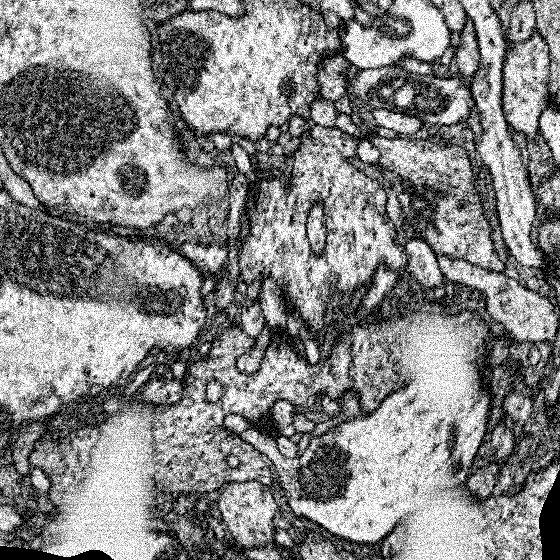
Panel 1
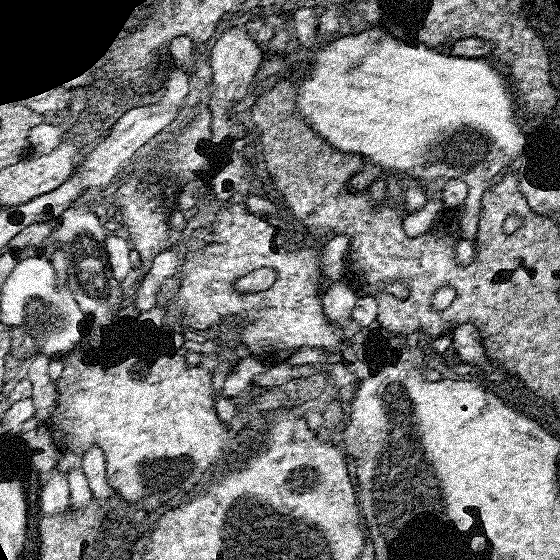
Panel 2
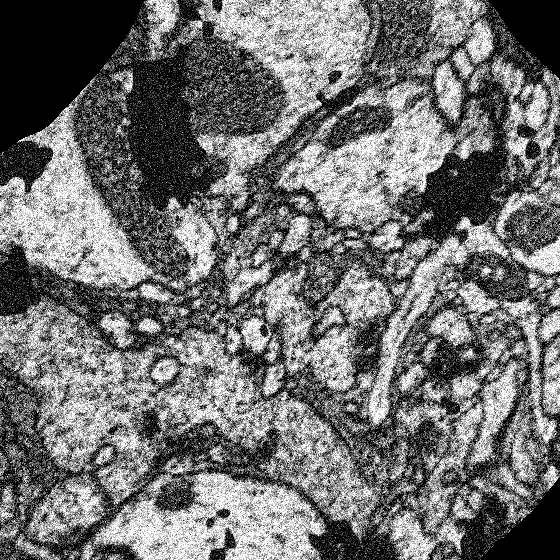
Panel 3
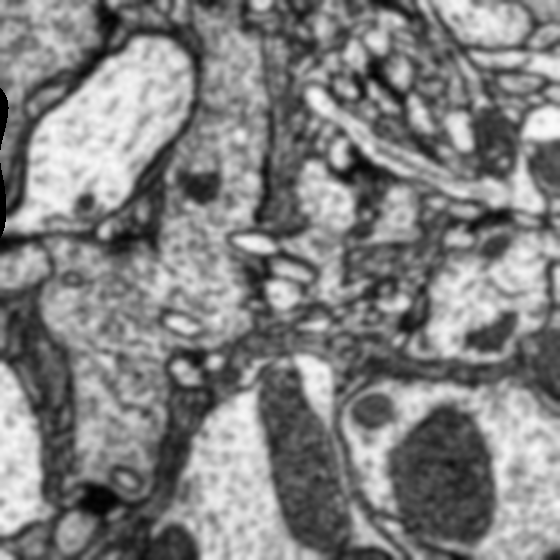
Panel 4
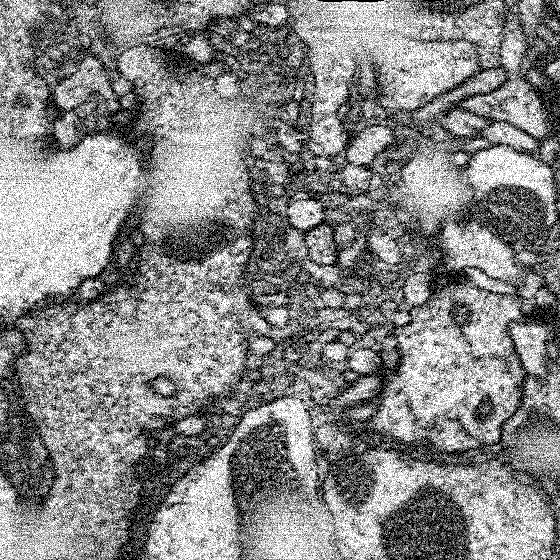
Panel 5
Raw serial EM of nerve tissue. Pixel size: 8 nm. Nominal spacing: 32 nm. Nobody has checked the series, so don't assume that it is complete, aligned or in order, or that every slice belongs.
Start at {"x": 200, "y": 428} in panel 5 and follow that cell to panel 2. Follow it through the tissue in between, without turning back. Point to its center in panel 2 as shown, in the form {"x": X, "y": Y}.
{"x": 440, "y": 345}

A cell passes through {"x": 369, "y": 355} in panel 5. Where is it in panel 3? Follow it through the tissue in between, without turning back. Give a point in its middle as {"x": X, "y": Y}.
{"x": 296, "y": 236}

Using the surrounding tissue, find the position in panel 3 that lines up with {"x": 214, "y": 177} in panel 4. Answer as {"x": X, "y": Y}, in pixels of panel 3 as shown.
{"x": 288, "y": 437}

